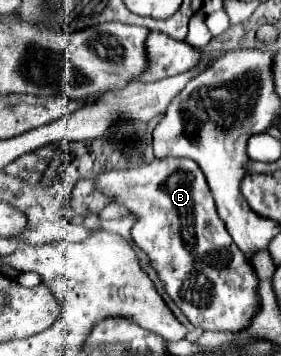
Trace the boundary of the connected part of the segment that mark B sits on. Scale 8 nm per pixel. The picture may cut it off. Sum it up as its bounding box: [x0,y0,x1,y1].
[96,158,260,332]

